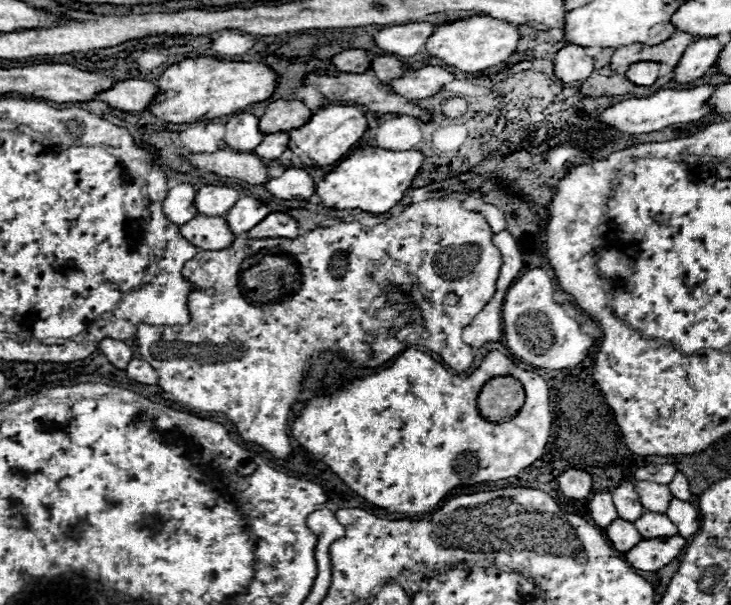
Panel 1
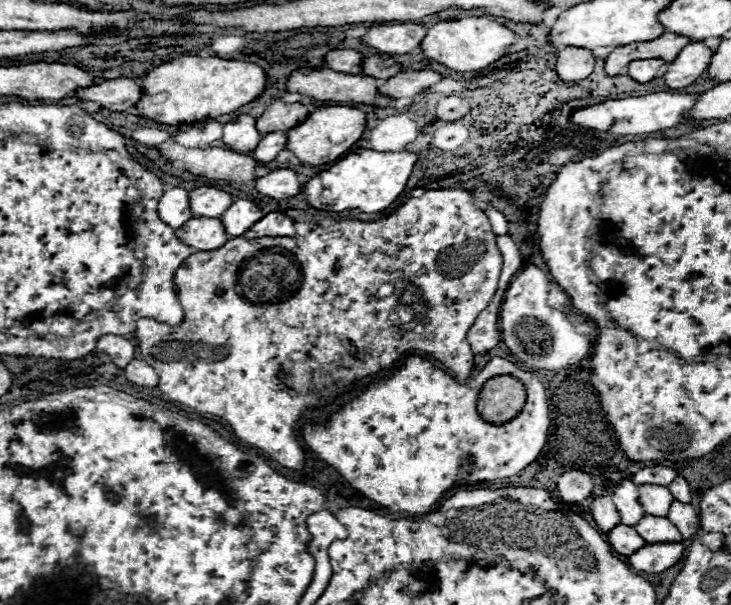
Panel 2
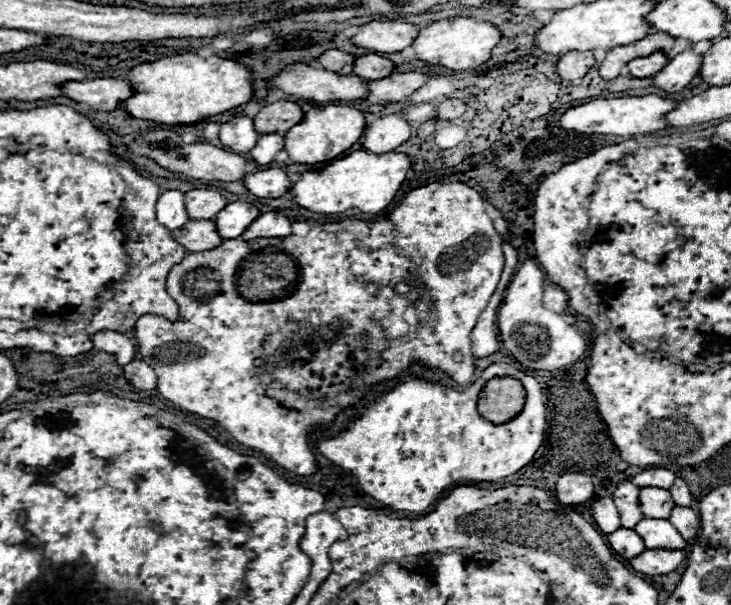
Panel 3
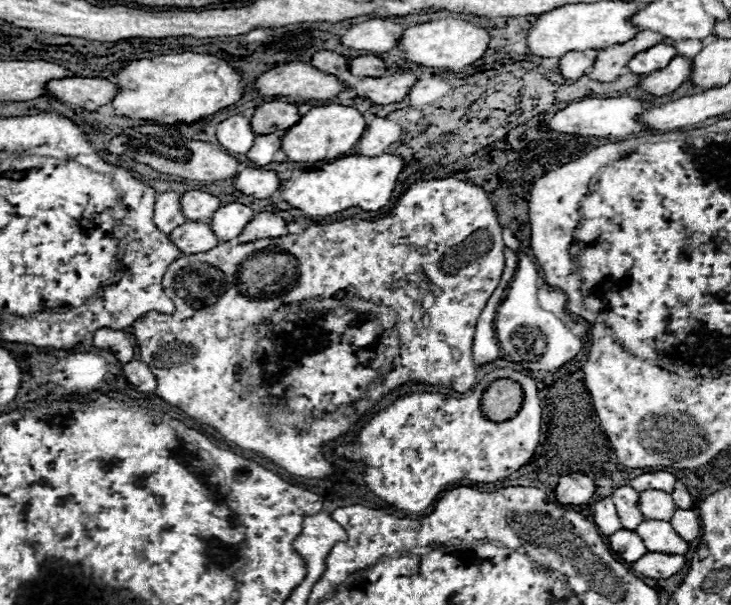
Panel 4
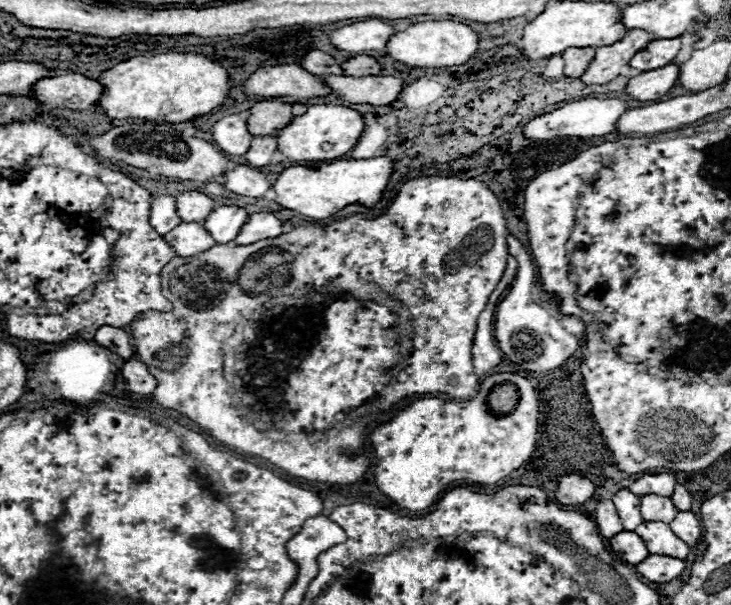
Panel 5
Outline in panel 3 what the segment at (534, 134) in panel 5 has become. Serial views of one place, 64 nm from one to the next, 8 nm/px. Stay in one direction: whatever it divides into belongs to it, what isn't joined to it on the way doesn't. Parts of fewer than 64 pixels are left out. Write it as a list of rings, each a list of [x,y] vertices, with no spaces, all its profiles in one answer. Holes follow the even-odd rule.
[[[648,94],[642,98],[610,98],[610,100],[592,100],[574,108],[568,108],[560,116],[560,126],[564,130],[578,130],[584,134],[614,134],[614,136],[628,136],[628,134],[646,134],[666,126],[662,114],[672,110],[676,100],[666,100],[656,94]]]

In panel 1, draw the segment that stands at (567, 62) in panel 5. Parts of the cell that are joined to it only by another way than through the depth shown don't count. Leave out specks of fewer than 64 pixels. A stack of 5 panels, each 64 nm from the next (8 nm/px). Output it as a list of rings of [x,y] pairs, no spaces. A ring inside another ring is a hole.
[[[568,44],[554,58],[554,72],[564,82],[586,80],[594,70],[594,60],[588,56],[586,48]]]

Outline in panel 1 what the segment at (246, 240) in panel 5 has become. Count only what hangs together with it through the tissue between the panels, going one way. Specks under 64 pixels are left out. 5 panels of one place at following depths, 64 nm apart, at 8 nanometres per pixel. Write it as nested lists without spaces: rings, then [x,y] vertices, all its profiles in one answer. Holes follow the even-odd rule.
[[[284,212],[268,214],[254,230],[248,230],[248,238],[296,238],[298,236],[298,222]]]

